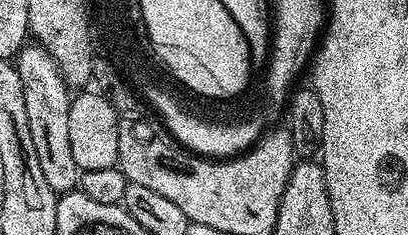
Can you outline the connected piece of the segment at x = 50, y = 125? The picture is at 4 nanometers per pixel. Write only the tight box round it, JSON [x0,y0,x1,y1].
[16,45,79,195]

